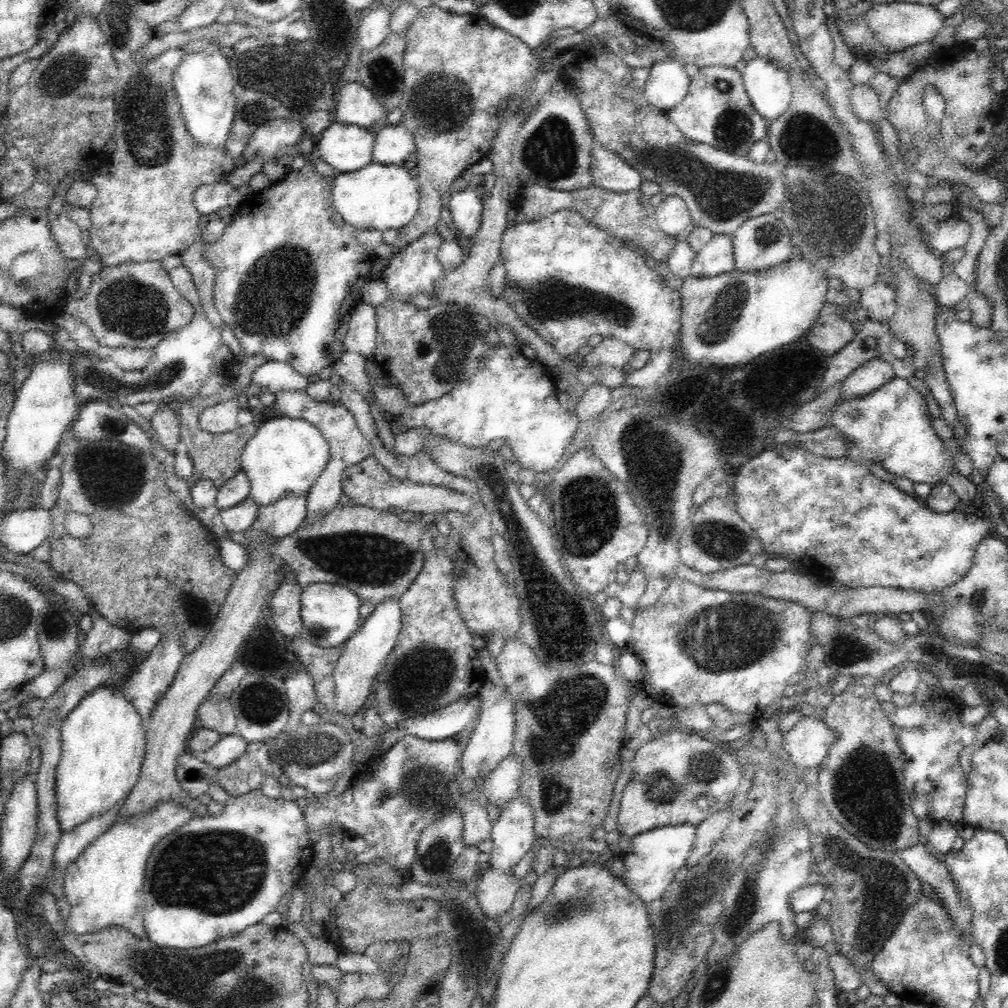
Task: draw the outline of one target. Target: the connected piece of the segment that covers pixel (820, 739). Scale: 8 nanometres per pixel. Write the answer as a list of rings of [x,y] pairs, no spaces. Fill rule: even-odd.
[[[805,715],[789,731],[780,735],[792,766],[801,770],[818,770],[836,739],[834,731],[822,719]]]

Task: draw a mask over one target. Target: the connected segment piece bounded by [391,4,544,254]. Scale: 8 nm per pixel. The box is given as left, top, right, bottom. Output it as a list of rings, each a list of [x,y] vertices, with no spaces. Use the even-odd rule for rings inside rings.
[[[435,4],[428,8],[421,8],[413,24],[404,33],[406,49],[403,54],[403,97],[399,109],[402,112],[402,123],[412,133],[415,141],[418,176],[415,178],[420,193],[418,212],[414,218],[399,230],[392,253],[397,253],[406,244],[418,240],[426,230],[436,226],[442,210],[442,194],[450,191],[452,182],[469,170],[472,164],[487,158],[499,127],[498,113],[490,114],[488,110],[499,104],[520,89],[524,89],[544,69],[540,68],[540,53],[530,49],[522,39],[510,35],[508,32],[495,28],[479,14],[458,16]]]

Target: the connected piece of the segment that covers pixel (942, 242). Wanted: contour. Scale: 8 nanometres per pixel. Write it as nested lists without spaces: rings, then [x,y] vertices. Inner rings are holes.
[[[955,215],[939,221],[938,228],[926,236],[926,242],[942,256],[953,248],[963,247],[969,239],[970,223]]]

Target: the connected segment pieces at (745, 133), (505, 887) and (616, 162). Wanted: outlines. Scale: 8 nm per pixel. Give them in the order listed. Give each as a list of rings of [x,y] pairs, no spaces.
[[[705,67],[691,77],[686,96],[666,111],[683,136],[696,144],[709,145],[724,152],[747,156],[756,142],[765,141],[769,121],[751,103],[742,74],[734,67]]]
[[[488,865],[475,885],[477,901],[483,913],[494,919],[498,919],[510,908],[519,888],[513,873],[502,873]]]
[[[594,141],[591,153],[590,175],[592,184],[612,191],[630,192],[643,181],[641,172],[631,167],[622,157]]]

